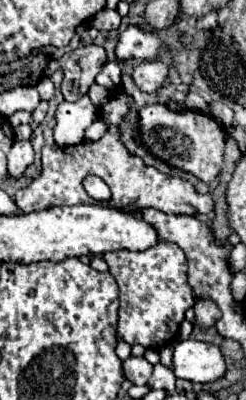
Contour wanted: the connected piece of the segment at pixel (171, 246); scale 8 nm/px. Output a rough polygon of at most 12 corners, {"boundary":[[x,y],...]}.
{"boundary":[[175,243],[111,251],[117,339],[161,349],[195,303]]}

